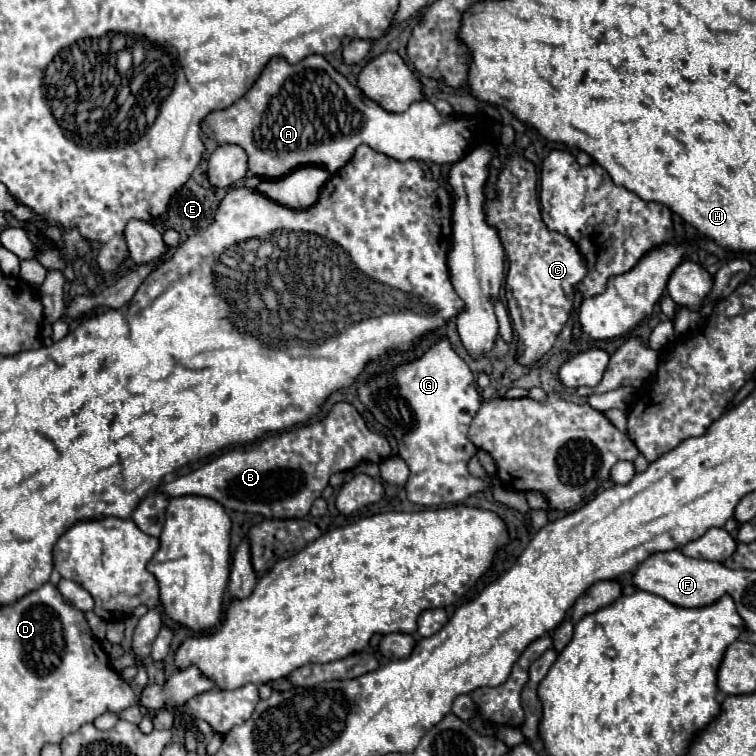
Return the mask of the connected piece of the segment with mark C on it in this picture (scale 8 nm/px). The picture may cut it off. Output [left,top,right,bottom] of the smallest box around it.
[485,156,587,366]

